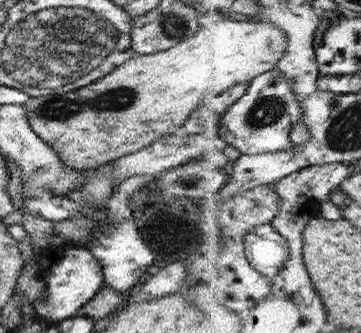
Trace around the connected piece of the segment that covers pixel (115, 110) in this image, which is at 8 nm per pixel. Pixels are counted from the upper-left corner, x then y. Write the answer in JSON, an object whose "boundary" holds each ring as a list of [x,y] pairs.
{"boundary":[[[236,17],[214,24],[206,24],[202,20],[200,24],[202,28],[178,46],[157,53],[137,54],[94,84],[60,96],[48,94],[30,97],[23,105],[32,130],[46,144],[50,144],[68,166],[79,171],[98,168],[106,162],[140,150],[140,146],[144,148],[158,141],[158,138],[173,134],[184,126],[202,99],[216,98],[228,88],[242,82],[252,82],[261,74],[276,69],[289,52],[289,34],[272,21]]]}

